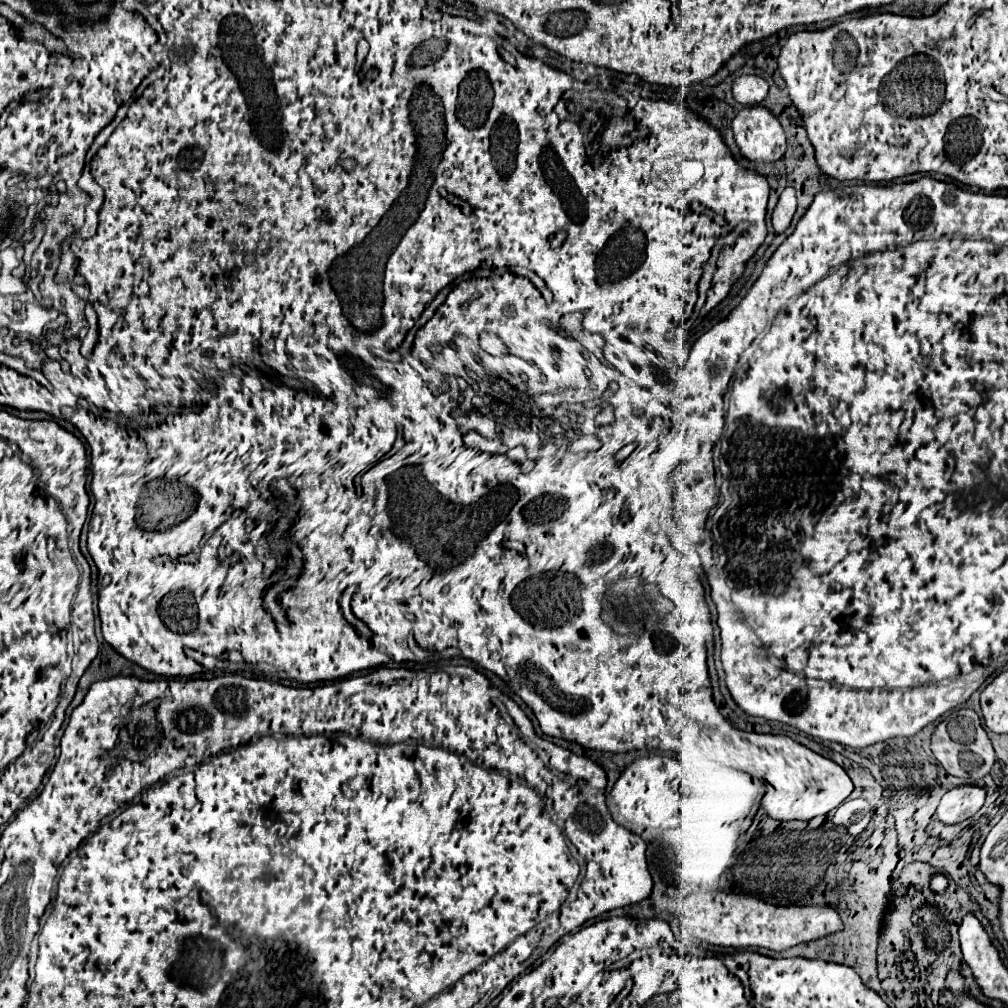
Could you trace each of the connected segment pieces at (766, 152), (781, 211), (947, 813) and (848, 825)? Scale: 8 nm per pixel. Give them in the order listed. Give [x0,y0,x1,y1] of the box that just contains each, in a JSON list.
[[732,106,786,164],[772,188,796,234],[934,784,986,824],[832,798,872,836]]

